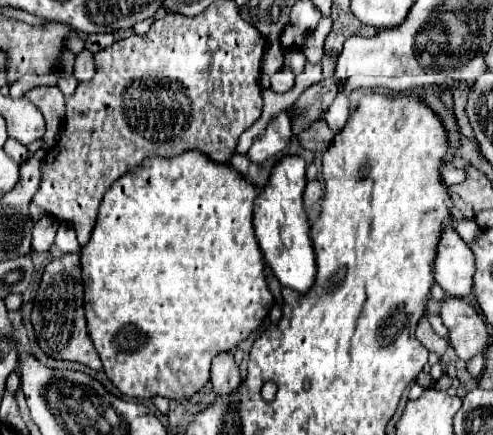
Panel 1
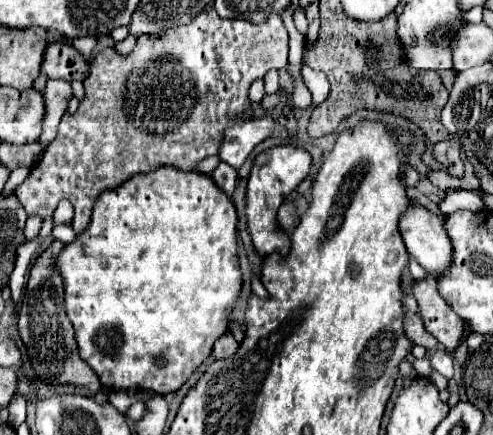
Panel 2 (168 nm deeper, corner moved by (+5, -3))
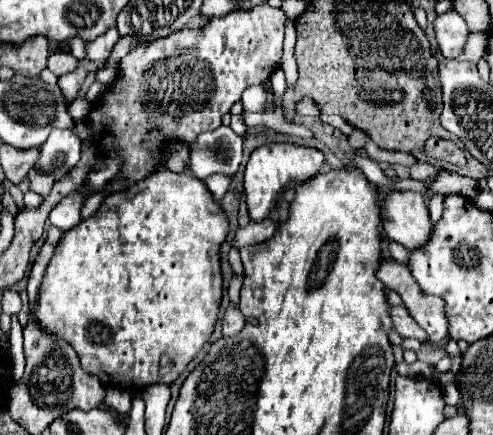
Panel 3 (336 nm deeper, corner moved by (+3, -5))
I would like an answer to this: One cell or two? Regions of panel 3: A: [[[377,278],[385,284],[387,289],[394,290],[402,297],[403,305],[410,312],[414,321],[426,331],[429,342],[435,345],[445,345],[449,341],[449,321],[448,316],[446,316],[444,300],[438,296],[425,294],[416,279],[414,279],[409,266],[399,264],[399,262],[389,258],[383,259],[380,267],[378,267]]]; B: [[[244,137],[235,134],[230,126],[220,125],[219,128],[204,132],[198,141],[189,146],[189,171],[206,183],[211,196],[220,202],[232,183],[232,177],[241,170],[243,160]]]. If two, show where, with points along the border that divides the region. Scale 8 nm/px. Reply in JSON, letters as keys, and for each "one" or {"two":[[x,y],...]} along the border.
{"A":"one","B":{"two":[[231,177],[225,173],[213,173],[203,180]]}}

